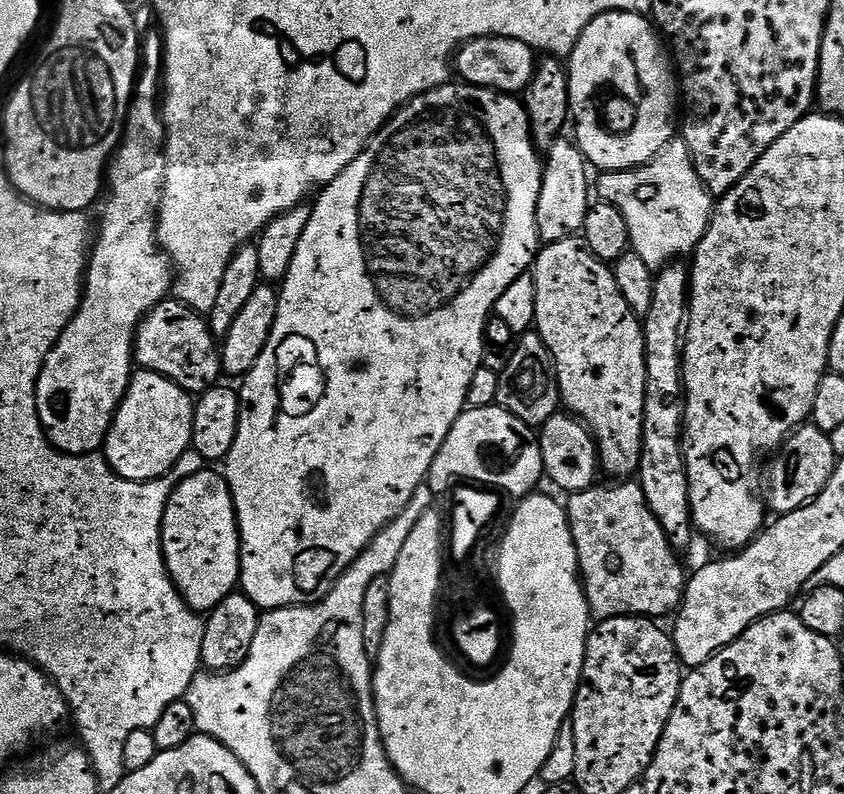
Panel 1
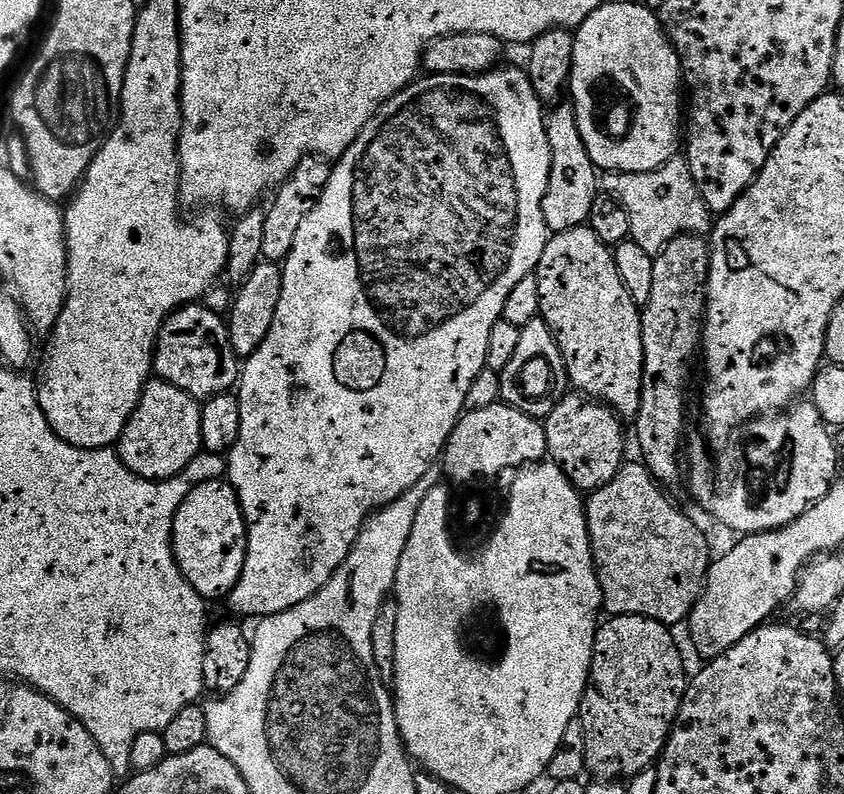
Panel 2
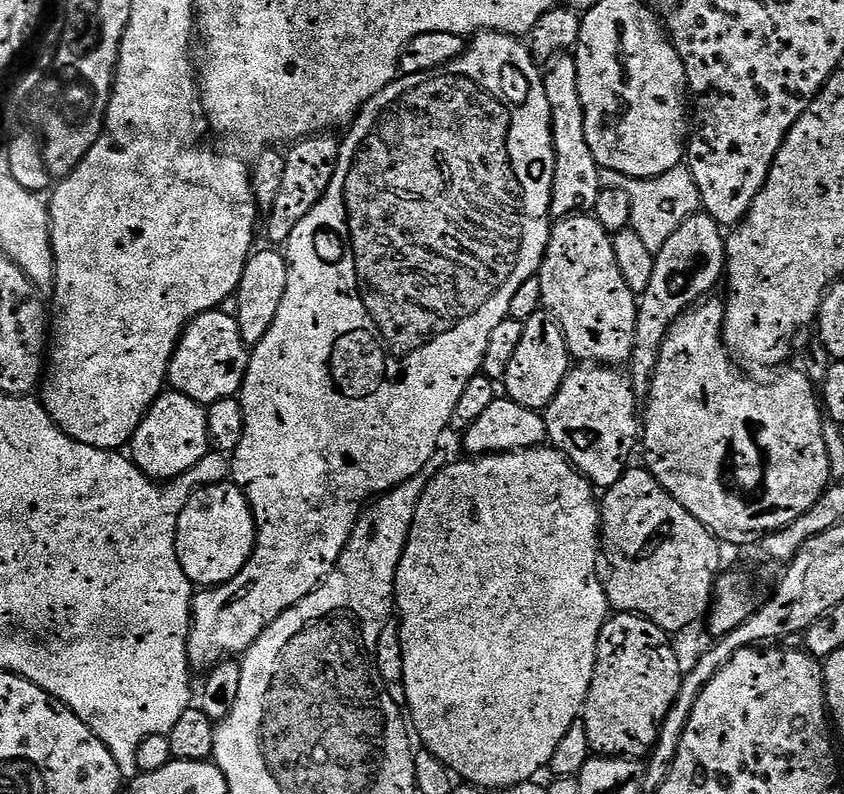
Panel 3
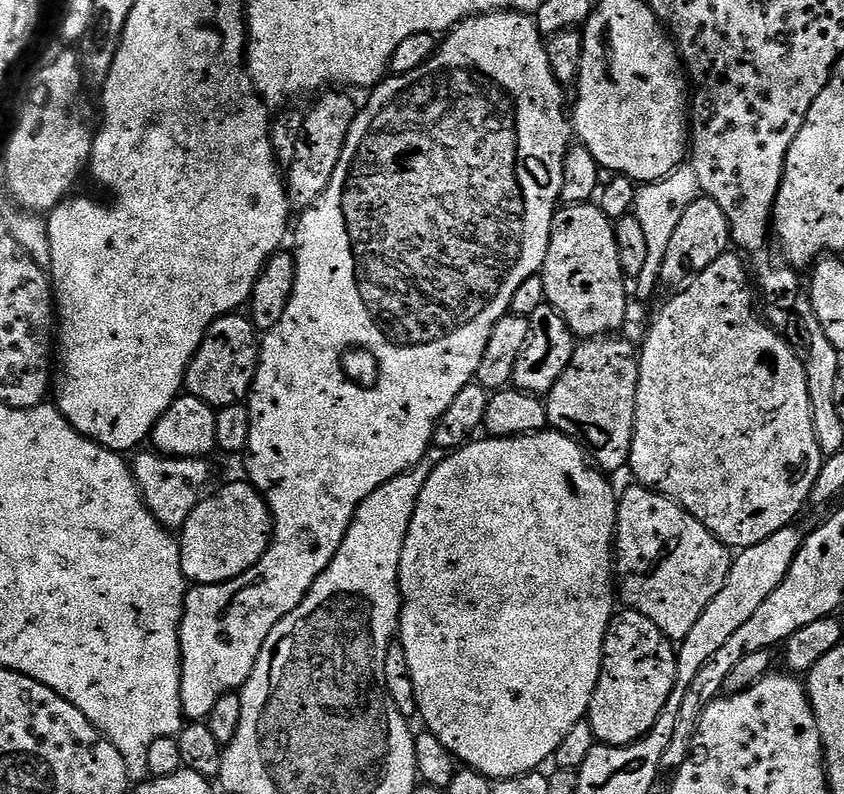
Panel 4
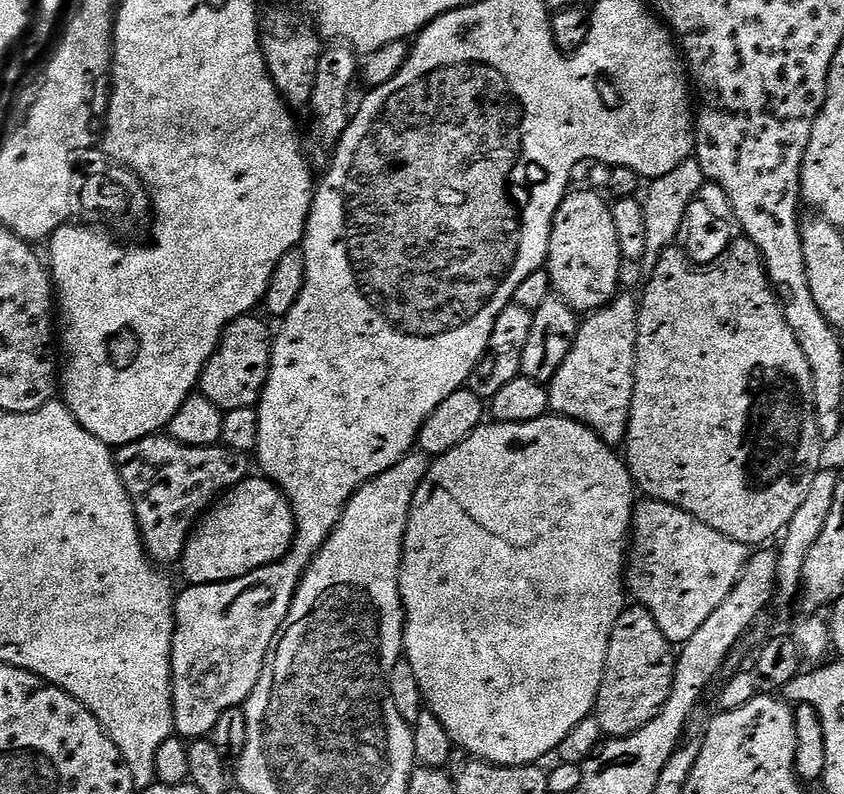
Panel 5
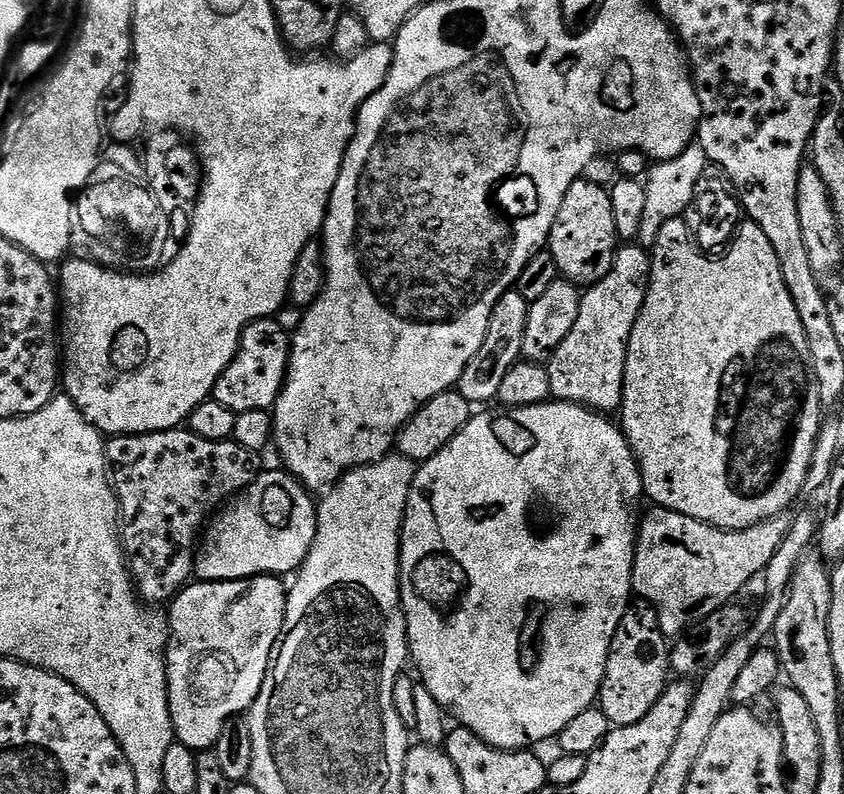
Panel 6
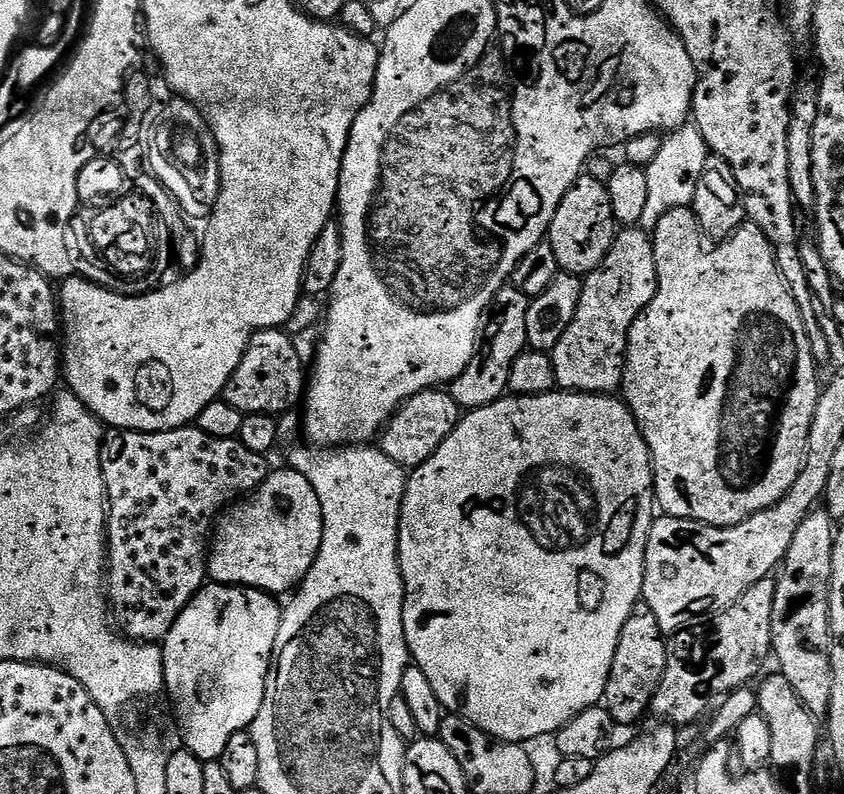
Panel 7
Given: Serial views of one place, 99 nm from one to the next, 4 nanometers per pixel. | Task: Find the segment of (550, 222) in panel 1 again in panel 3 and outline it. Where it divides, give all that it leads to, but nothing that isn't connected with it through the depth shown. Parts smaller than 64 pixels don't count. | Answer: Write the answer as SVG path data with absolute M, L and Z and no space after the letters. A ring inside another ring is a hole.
M565 54L556 56L543 69L546 98L550 102L552 111L552 141L556 151L554 162L554 186L552 187L551 215L556 218L588 214L595 209L598 194L602 187L602 169L597 164L590 142L586 142L586 122L584 121L584 103L578 94L578 66L575 55Z

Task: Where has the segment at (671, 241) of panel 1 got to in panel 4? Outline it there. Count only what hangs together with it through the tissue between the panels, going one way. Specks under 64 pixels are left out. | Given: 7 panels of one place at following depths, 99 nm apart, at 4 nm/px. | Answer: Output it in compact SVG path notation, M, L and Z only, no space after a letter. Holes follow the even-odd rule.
M690 166L675 168L666 178L655 180L652 184L640 184L636 189L636 206L634 214L638 223L642 225L642 231L646 237L646 267L642 274L634 277L634 284L642 295L648 296L660 284L660 267L666 258L666 250L670 247L670 238L674 238L674 230L678 227L678 221L690 202L701 195L698 174Z

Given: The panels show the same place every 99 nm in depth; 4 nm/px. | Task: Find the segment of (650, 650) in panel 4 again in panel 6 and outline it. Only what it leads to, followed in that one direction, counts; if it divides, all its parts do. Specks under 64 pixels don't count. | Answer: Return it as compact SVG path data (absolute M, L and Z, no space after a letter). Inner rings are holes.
M636 602L629 606L626 614L622 614L622 622L608 651L604 681L598 697L598 707L606 714L609 725L625 728L634 726L634 722L642 722L658 698L662 698L670 683L667 643L669 641L660 631L660 623L652 605Z

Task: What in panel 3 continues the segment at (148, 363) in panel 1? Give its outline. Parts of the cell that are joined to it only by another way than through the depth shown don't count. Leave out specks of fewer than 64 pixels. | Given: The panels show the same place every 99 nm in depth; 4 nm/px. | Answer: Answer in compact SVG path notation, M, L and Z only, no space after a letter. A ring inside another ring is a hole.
M223 310L204 312L184 327L172 361L168 364L168 384L171 391L186 394L186 398L205 406L219 400L231 400L239 397L240 388L246 378L249 355L250 346L242 342L242 330L238 330L238 322L234 316L226 314Z

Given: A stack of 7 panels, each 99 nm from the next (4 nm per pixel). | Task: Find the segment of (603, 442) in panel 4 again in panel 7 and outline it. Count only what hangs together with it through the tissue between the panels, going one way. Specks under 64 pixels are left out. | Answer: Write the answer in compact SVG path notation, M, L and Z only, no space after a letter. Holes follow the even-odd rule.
M628 226L617 231L616 241L610 246L606 258L593 272L583 277L584 285L582 298L578 302L578 314L574 314L570 330L562 334L562 342L558 342L558 346L550 353L554 362L556 382L561 389L569 392L612 394L623 385L624 355L628 349L630 326L638 318L640 311L650 306L659 280L651 235L639 226Z

